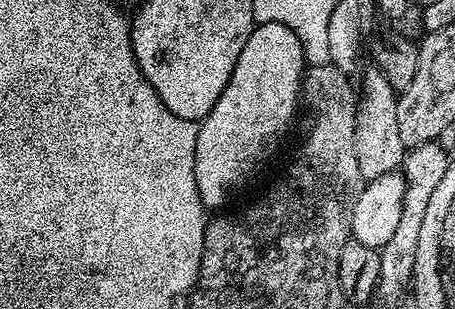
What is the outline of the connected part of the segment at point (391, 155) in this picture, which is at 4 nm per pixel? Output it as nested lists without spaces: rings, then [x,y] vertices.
[[[374,65],[368,66],[368,71],[363,75],[362,89],[357,95],[357,110],[355,112],[355,148],[357,149],[357,165],[361,168],[361,177],[364,181],[389,174],[390,171],[398,172],[403,165],[405,148],[401,141],[401,133],[397,133],[397,105],[399,104],[397,92],[385,81],[385,77]]]

